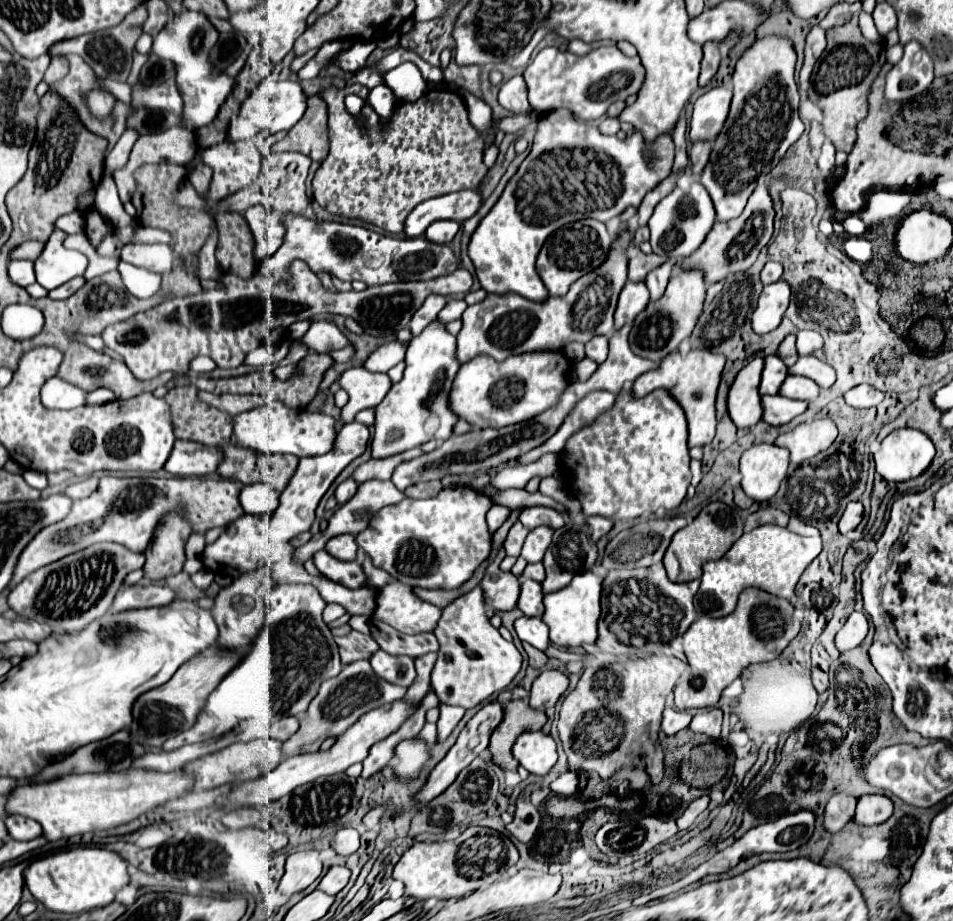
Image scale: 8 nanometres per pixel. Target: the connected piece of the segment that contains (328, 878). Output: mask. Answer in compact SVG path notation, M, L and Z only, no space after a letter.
M336 865L336 867L330 867L328 873L322 877L322 881L318 883L318 889L326 891L328 895L336 895L340 889L346 887L348 879L350 879L350 869Z

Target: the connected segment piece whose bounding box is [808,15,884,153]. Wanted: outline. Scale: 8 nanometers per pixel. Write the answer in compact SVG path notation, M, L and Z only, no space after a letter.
M858 15L840 27L828 29L828 47L822 53L816 71L812 73L810 99L822 111L822 125L826 137L834 143L836 151L850 153L856 143L856 123L862 121L868 113L868 91L884 65L884 47L880 43L868 41L860 27Z

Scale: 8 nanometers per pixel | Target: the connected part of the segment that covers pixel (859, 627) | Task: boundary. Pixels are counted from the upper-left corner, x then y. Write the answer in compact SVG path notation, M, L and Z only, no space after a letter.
M852 613L848 617L848 621L844 623L844 627L836 633L836 647L840 653L860 645L860 641L864 641L868 633L868 619L864 617L864 613Z

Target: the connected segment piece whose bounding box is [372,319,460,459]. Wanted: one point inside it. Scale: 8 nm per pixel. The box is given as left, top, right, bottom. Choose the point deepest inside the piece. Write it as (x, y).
(416, 410)

